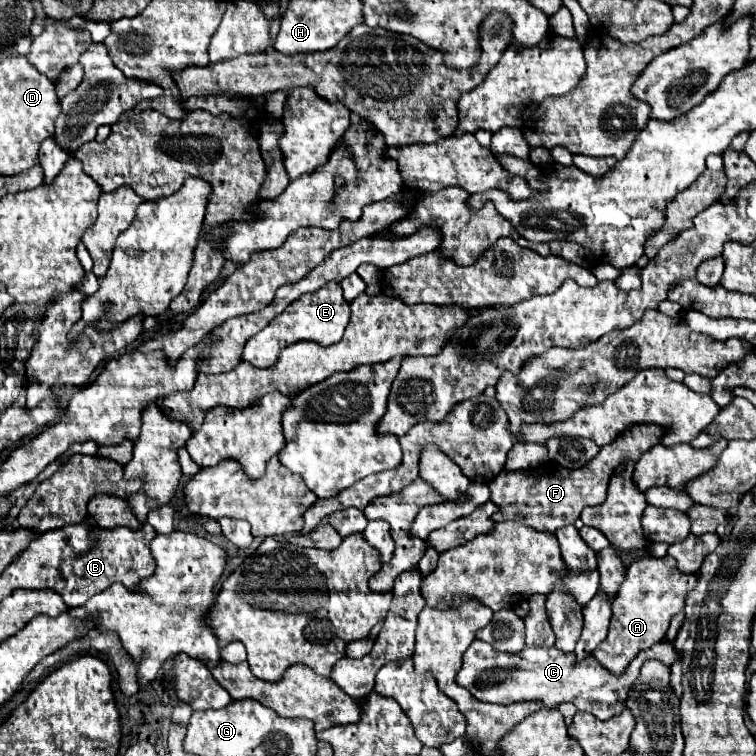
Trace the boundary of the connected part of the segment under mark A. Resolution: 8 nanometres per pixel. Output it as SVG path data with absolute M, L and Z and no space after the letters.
M670 555L662 559L642 557L632 561L632 565L626 569L624 583L620 585L620 591L612 603L608 637L594 651L598 663L602 667L610 667L610 671L618 675L638 655L638 651L644 651L652 647L652 643L664 639L670 619L676 613L684 611L686 593L696 587L698 579L700 579L698 573L686 575L678 571L676 559L672 559Z

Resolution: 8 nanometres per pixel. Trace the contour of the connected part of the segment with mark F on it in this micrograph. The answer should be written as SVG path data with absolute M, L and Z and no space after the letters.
M632 425L622 431L610 445L604 445L592 463L580 469L564 469L560 465L544 465L526 471L502 471L488 483L492 501L500 507L494 515L496 521L514 519L536 531L550 531L556 533L560 527L574 523L580 517L580 511L588 505L604 503L608 495L608 483L614 471L624 461L636 461L644 451L654 447L664 437L664 427L660 425Z

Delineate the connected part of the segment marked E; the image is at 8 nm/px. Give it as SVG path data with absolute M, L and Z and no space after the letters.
M328 283L322 289L314 291L312 295L302 295L300 299L296 299L296 303L286 307L284 315L278 315L276 319L272 319L268 327L264 327L264 331L248 339L242 353L242 361L252 363L254 367L272 367L272 363L276 363L284 347L302 339L314 341L318 345L332 345L342 337L348 319L350 319L350 307L348 301L342 297L340 283Z

